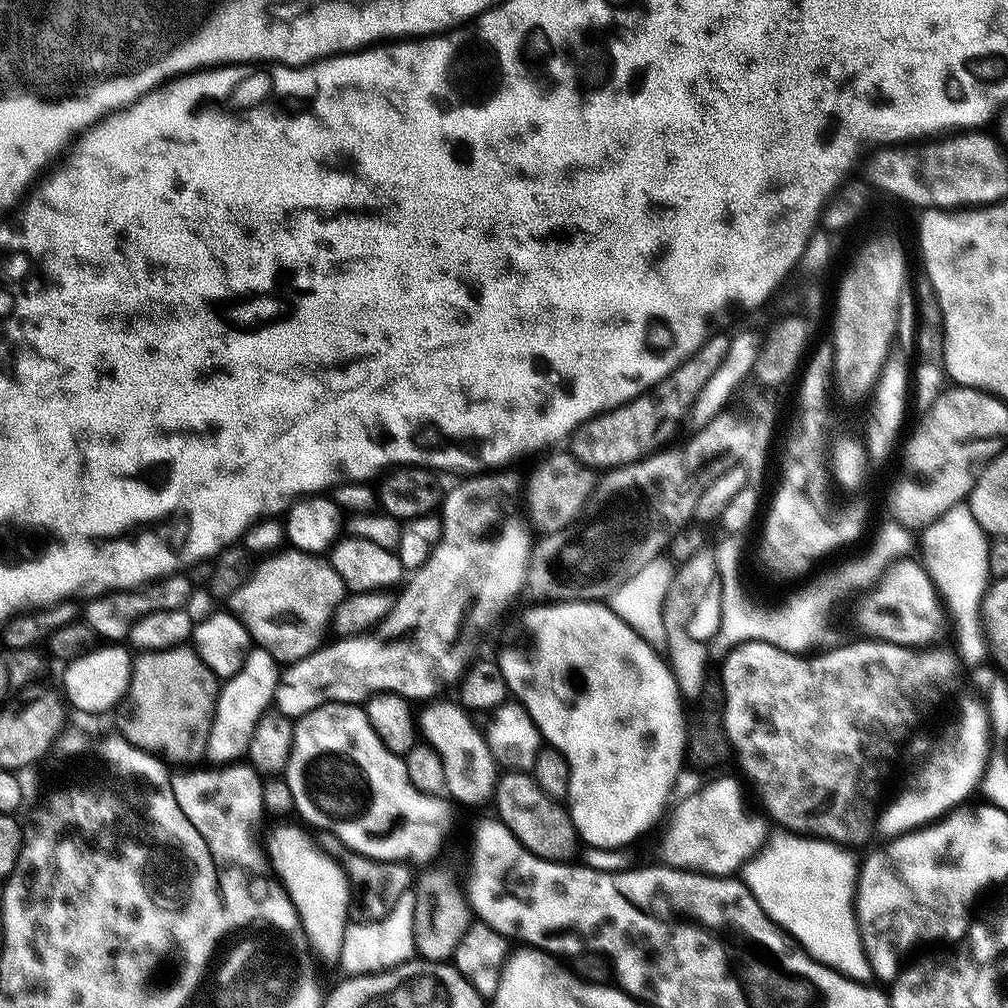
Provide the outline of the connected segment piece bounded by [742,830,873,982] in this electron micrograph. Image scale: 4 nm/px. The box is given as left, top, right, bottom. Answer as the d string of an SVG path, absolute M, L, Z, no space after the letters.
M776 830L765 839L760 851L745 862L742 879L758 906L762 906L768 917L784 929L808 955L835 972L849 976L851 980L868 982L873 979L872 967L864 953L854 907L858 860L848 852L851 851L832 843L831 840L817 840L811 836L797 836L787 830Z

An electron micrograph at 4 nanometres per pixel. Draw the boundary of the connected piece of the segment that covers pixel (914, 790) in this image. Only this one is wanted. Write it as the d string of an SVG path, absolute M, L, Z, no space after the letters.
M964 700L960 704L960 717L956 720L956 729L952 736L948 736L928 756L928 761L916 772L916 777L893 798L883 805L878 816L878 832L884 838L895 838L906 832L915 832L916 829L925 827L942 816L947 816L954 808L959 808L969 799L971 792L975 793L980 786L980 779L986 770L988 749L990 747L990 721L987 707L976 700Z

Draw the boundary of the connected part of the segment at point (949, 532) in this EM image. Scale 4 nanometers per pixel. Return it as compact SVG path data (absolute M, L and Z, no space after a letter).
M967 503L956 504L946 514L923 529L918 540L918 550L924 555L922 565L936 588L947 615L956 623L956 644L954 651L961 663L976 668L989 659L986 629L980 625L980 607L984 594L988 591L990 573L988 571L988 545L990 537L978 526L974 514Z

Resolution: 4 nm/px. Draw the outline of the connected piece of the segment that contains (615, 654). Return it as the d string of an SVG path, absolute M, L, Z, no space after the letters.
M565 600L534 607L536 608L521 614L520 625L509 634L508 645L501 650L500 656L498 655L502 678L506 678L509 693L528 711L543 743L547 747L558 749L570 766L566 809L572 816L579 839L590 848L624 848L631 840L638 839L643 832L650 831L660 815L665 815L669 807L668 795L676 784L680 763L686 760L686 708L684 712L685 705L682 703L676 680L672 676L672 669L669 668L667 659L657 649L651 648L645 640L638 638L638 634L634 634L634 630L630 630L630 626L626 626L626 622L622 622L622 618L618 618L618 614L614 614L607 603Z

